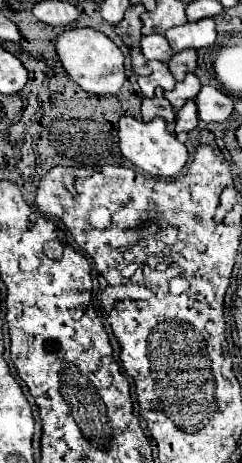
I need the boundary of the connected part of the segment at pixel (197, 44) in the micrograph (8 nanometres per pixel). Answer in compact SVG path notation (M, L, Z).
M201 19L195 23L185 23L173 29L167 29L165 33L171 49L183 51L183 49L201 49L201 47L209 47L215 43L217 33L215 33L215 21L213 19Z

